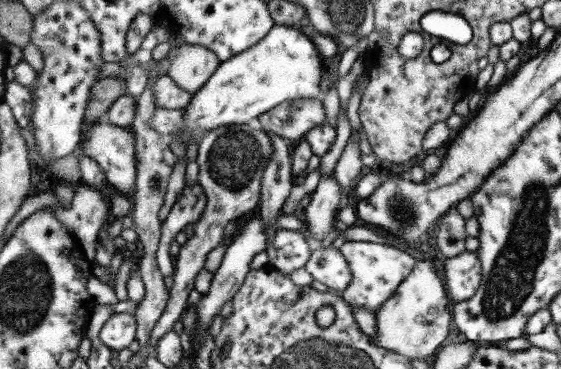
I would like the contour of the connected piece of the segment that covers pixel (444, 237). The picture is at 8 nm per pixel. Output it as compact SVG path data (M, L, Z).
M454 208L438 223L436 243L445 260L466 252L468 237L466 218Z

